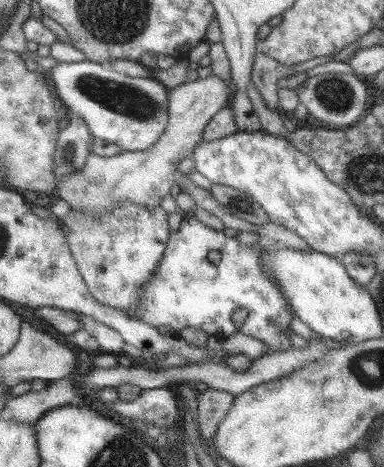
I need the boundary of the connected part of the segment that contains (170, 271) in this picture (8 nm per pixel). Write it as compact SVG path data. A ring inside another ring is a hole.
M188 214L188 216L181 221L177 231L170 231L168 233L168 240L165 244L163 255L158 261L156 270L140 285L140 288L138 289L138 298L136 299L132 309L129 308L124 312L126 313L127 317L133 317L139 321L144 321L151 327L167 327L169 332L177 331L180 333L184 327L194 327L195 329L204 331L208 335L217 335L217 333L221 333L221 337L226 338L230 335L233 335L235 332L241 332L245 335L248 335L249 337L258 339L264 346L268 347L267 351L269 353L273 353L275 351L289 351L289 349L293 348L291 342L285 338L285 334L281 332L283 329L285 329L285 327L290 328L289 320L293 315L291 313L290 307L288 307L287 302L281 295L279 288L276 286L276 283L270 279L270 277L268 277L264 271L262 271L262 267L260 267L260 247L258 245L254 247L249 246L249 248L247 248L247 246L239 246L237 240L235 240L234 237L227 237L221 230L213 230L212 228L203 226L201 223L199 223L199 221L197 221L197 219L194 219L191 214ZM213 250L218 251L221 254L219 263L216 265L208 262L206 258L207 253ZM237 307L244 308L247 312L247 316L239 328L233 326L233 322L231 322L230 318L232 311Z

